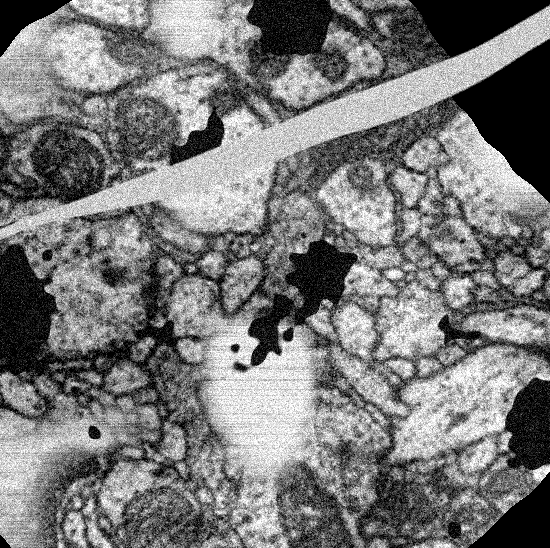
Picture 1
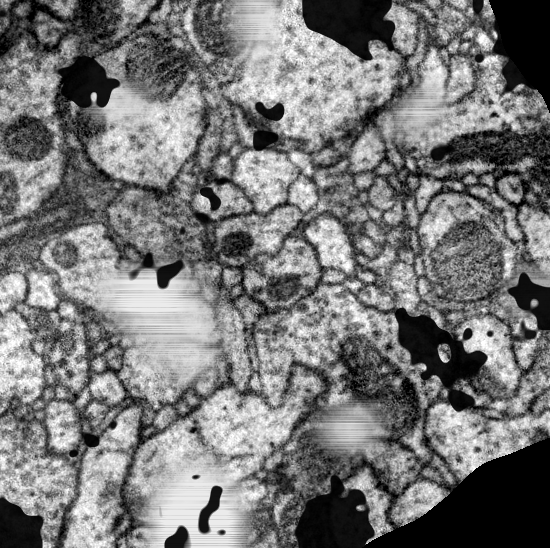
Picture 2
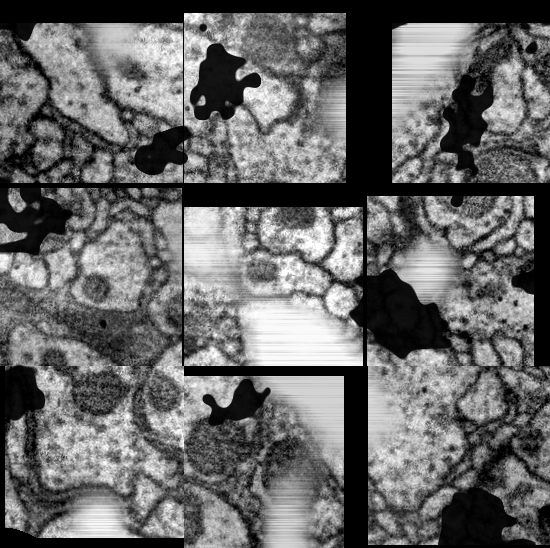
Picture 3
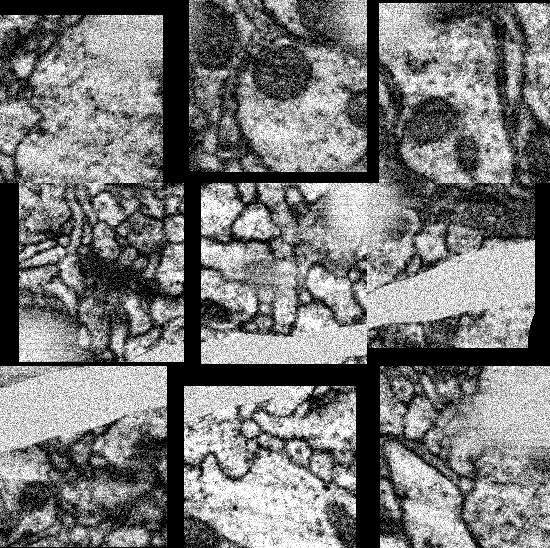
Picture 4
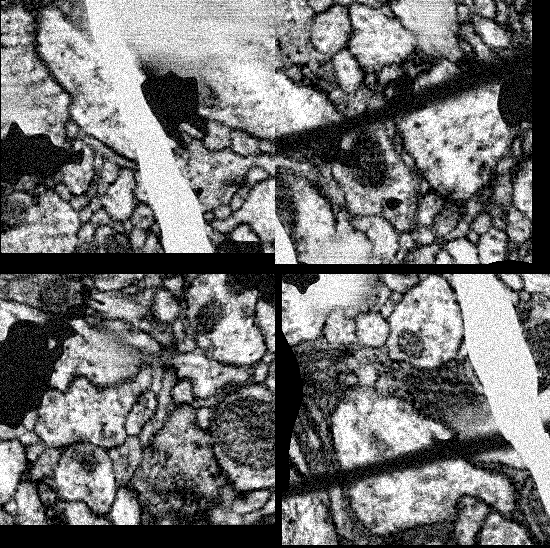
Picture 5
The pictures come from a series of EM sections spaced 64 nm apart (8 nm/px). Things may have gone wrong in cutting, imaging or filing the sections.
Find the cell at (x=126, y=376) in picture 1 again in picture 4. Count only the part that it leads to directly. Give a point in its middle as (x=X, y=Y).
(x=106, y=209)

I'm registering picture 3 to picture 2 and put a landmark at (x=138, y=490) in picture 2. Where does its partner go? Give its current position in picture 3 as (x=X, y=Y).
(x=97, y=58)

